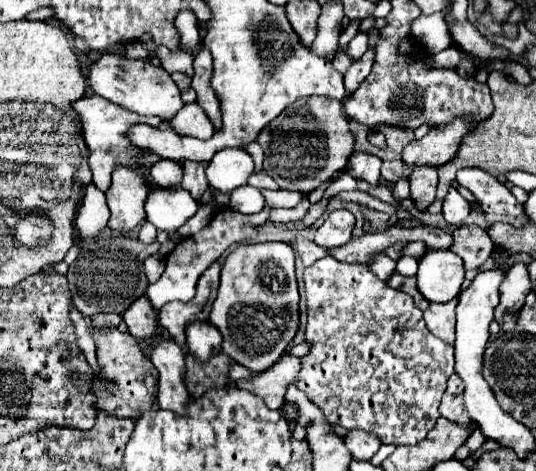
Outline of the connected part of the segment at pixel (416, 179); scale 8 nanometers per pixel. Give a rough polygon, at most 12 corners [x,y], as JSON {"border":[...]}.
{"border":[[415,166],[411,198],[419,210],[435,200],[437,166]]}

